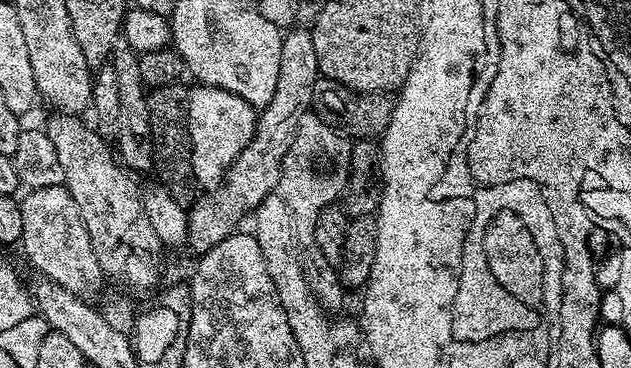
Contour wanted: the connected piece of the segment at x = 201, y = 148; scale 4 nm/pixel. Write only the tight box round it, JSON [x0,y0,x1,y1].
[188,85,255,182]

